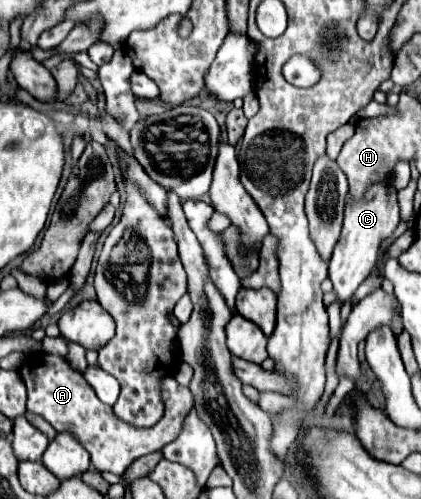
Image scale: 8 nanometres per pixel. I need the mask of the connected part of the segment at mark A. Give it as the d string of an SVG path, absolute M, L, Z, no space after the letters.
M35 352L25 358L25 362L19 368L19 374L27 386L27 412L35 412L43 416L57 432L71 432L79 438L83 448L91 454L91 462L99 472L111 472L117 476L123 476L127 468L141 458L143 454L151 454L155 450L161 450L165 444L173 442L179 432L185 414L191 410L193 396L189 388L179 386L173 376L163 380L161 384L161 396L165 400L165 414L163 418L151 426L151 428L135 428L131 424L121 422L111 406L101 404L97 400L93 388L85 384L85 378L81 372L73 370L69 362L63 356Z

